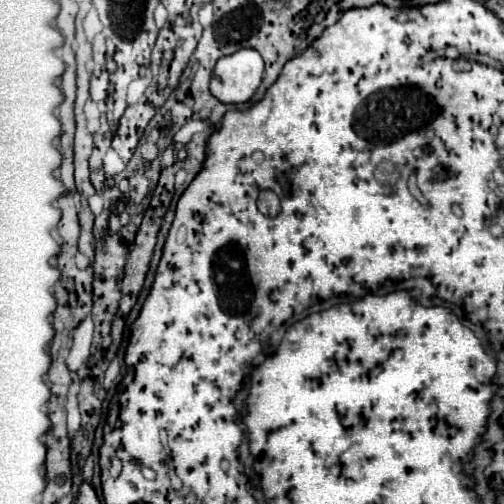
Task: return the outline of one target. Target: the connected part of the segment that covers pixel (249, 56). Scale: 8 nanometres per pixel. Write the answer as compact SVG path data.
M240 49L214 67L210 93L220 103L246 103L262 83L264 61L258 51Z

